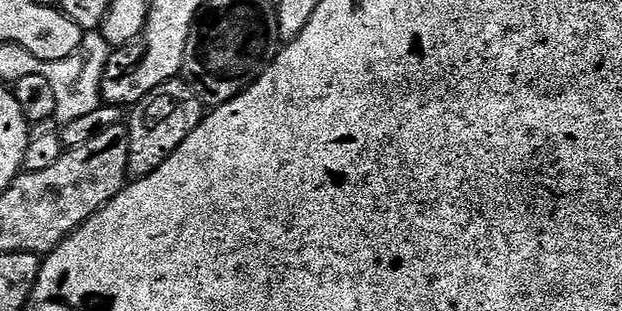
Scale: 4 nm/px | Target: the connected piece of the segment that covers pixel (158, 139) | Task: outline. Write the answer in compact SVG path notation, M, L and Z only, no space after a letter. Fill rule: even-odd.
M182 78L165 82L157 86L157 90L149 90L149 94L145 94L145 98L141 98L129 112L131 145L128 173L135 178L153 174L153 170L164 164L179 149L181 142L185 142L185 138L197 130L204 115L205 106L201 98L197 98L195 91Z

